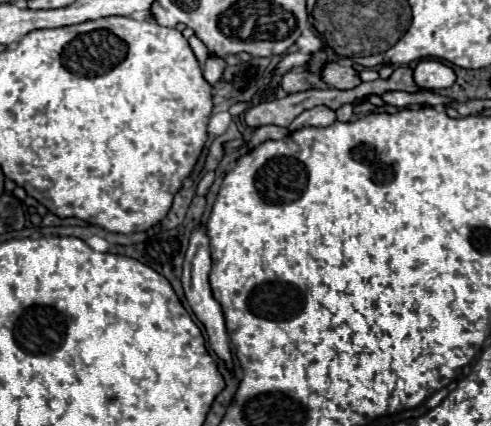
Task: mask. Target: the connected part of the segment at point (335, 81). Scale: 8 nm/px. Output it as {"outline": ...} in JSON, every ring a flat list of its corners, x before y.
{"outline":[[328,62,322,72,322,78,328,86,338,88,338,90,352,90,358,84,362,84,358,72,352,66,344,66,338,62]]}

